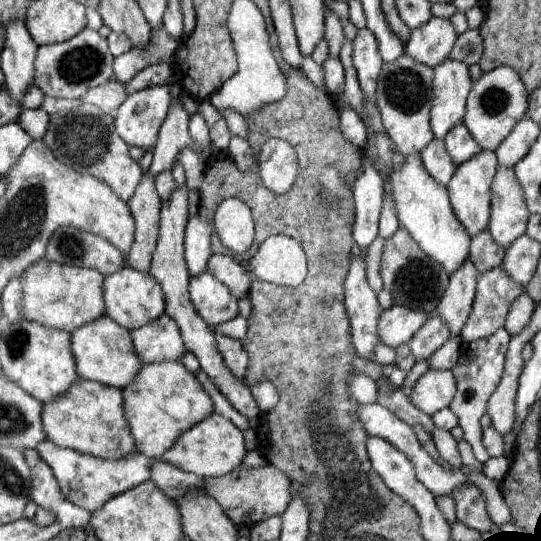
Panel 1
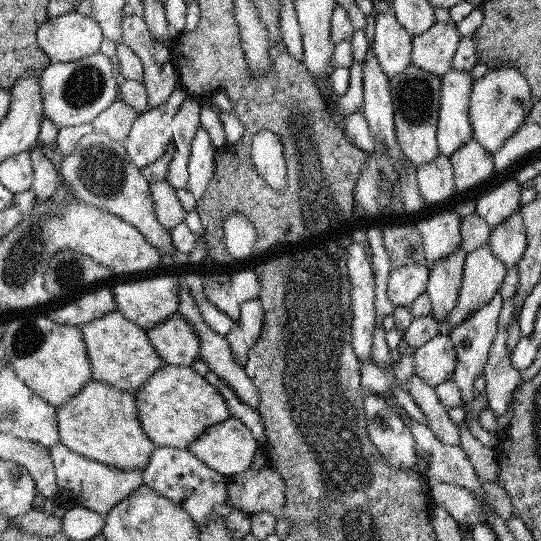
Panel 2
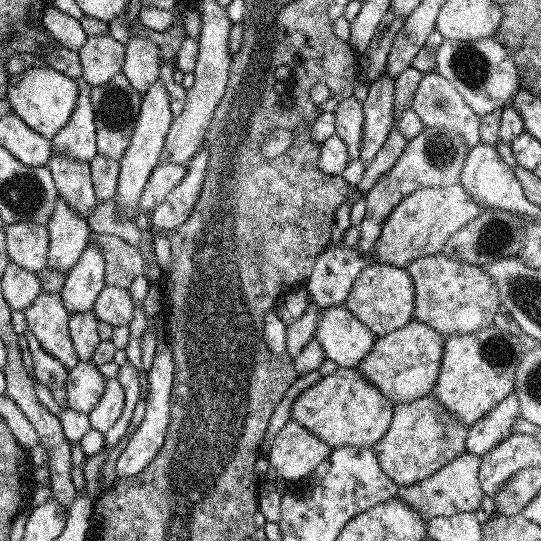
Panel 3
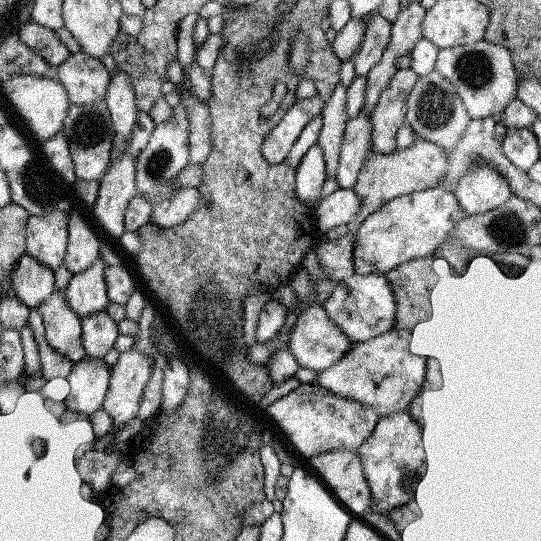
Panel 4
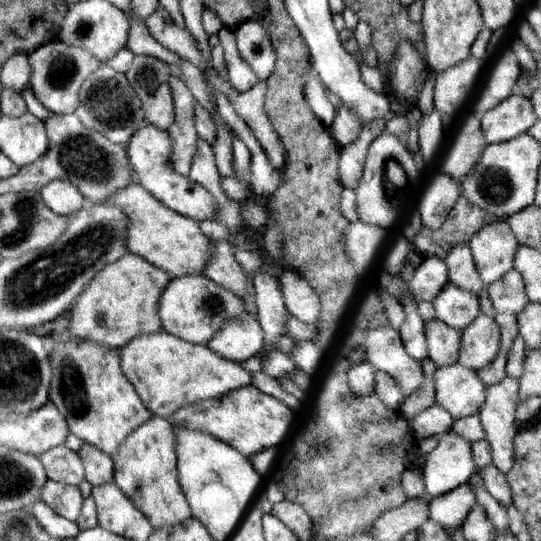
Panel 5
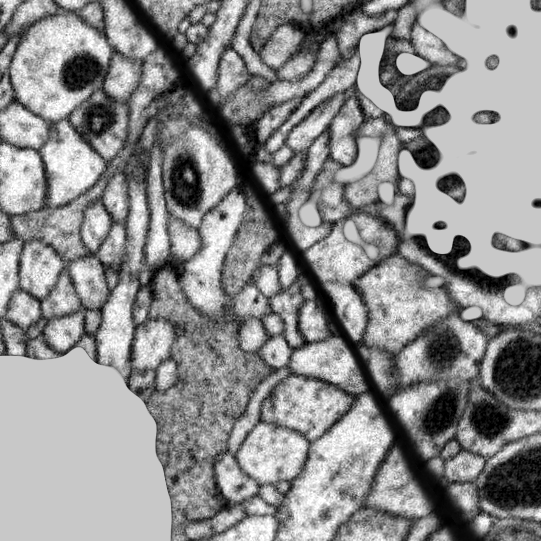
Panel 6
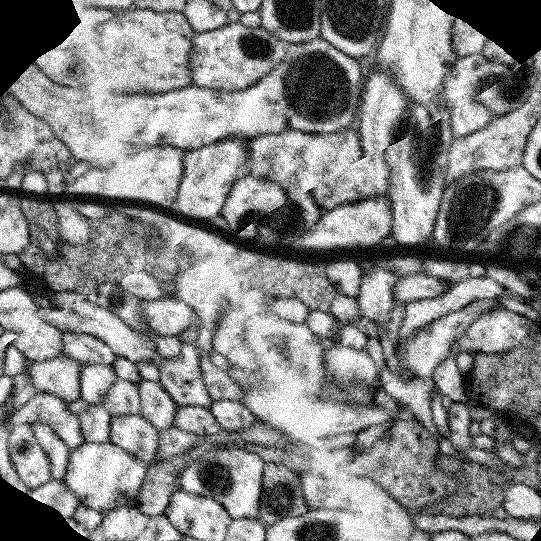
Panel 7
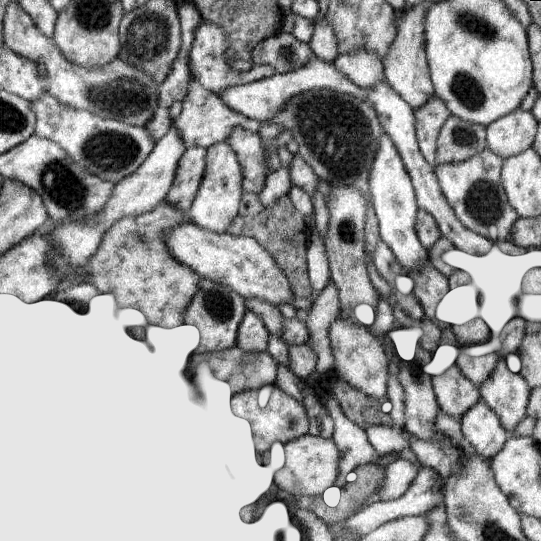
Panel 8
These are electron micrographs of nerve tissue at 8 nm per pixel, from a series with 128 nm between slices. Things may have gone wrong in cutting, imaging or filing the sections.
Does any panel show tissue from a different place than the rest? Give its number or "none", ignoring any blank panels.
none

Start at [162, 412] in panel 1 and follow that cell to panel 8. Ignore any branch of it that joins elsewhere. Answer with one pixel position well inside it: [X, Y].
[267, 418]

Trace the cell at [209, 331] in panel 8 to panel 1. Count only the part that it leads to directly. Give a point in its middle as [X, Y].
[132, 299]

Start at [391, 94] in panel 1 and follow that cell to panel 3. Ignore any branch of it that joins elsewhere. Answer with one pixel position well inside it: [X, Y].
[116, 105]

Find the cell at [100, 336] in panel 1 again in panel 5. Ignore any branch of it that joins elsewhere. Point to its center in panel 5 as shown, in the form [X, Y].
[167, 372]

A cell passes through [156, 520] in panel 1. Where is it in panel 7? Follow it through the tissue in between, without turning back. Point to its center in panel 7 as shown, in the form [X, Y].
[73, 55]

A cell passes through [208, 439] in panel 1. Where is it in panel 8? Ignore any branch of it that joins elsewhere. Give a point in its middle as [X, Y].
[309, 466]

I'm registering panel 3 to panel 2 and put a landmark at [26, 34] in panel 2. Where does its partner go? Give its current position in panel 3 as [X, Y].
[521, 13]

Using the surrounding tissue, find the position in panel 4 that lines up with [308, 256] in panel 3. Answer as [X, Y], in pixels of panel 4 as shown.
[297, 267]

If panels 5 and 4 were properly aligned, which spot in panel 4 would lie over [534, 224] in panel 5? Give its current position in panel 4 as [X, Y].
[6, 219]

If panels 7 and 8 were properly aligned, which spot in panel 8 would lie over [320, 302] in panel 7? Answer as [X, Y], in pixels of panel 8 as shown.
[297, 200]

